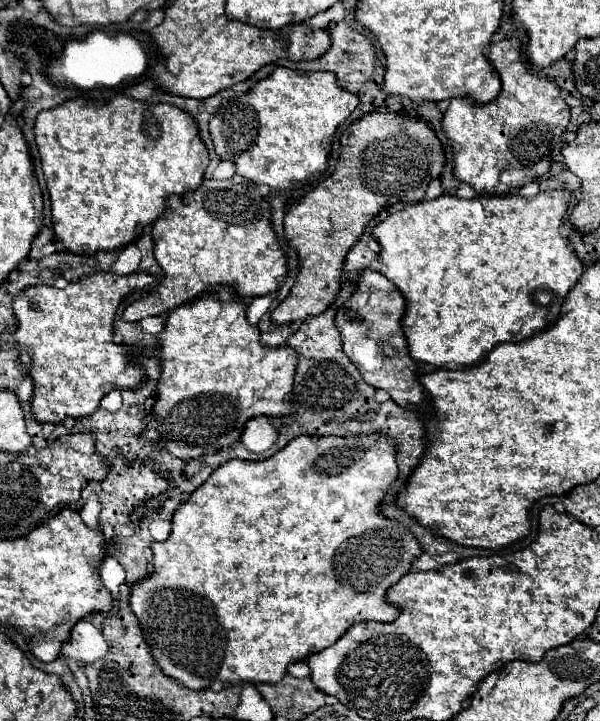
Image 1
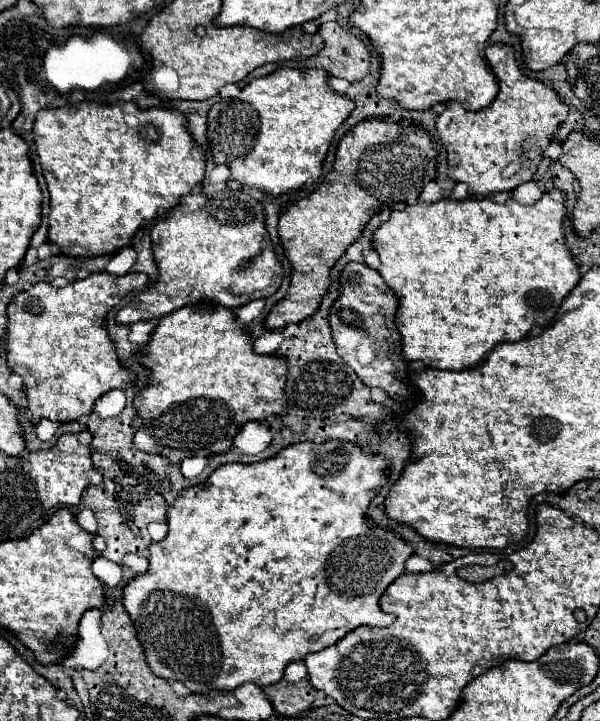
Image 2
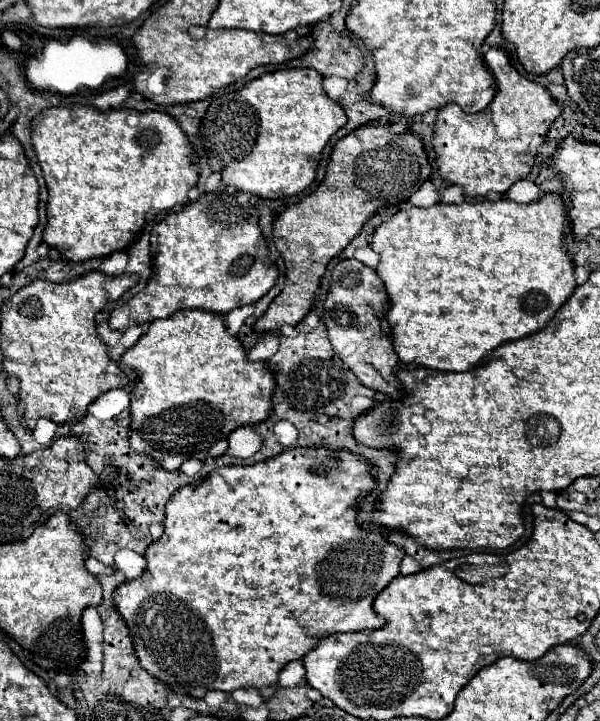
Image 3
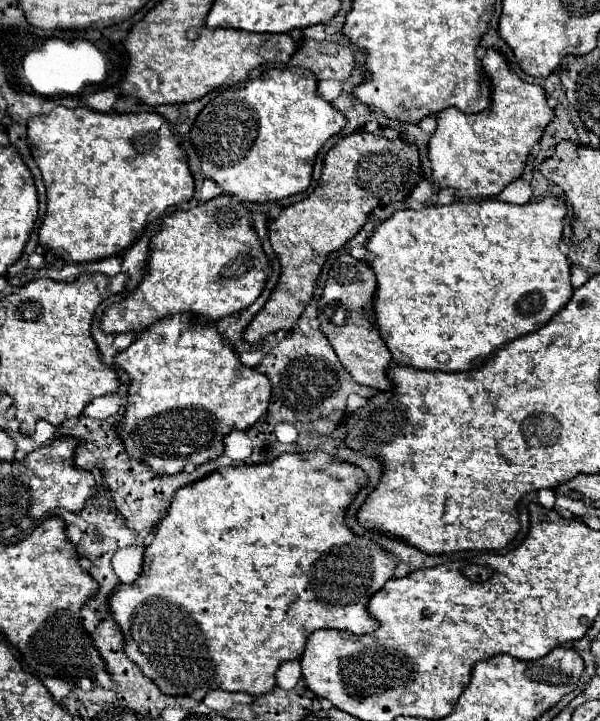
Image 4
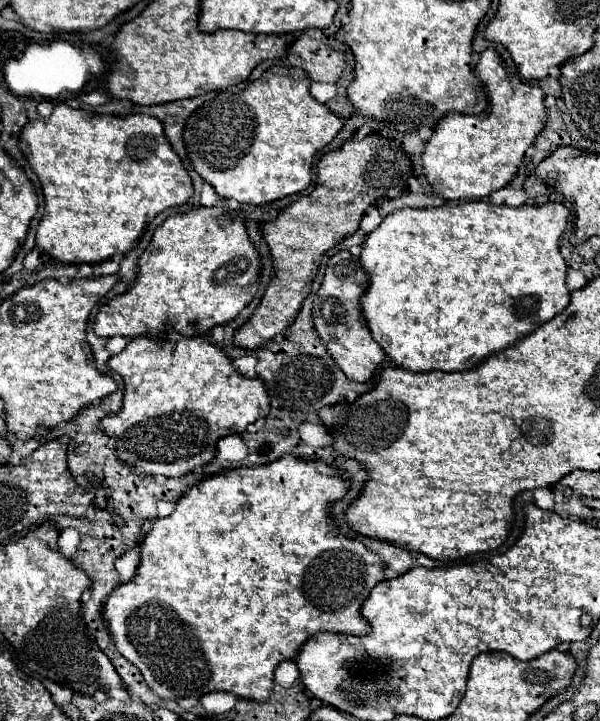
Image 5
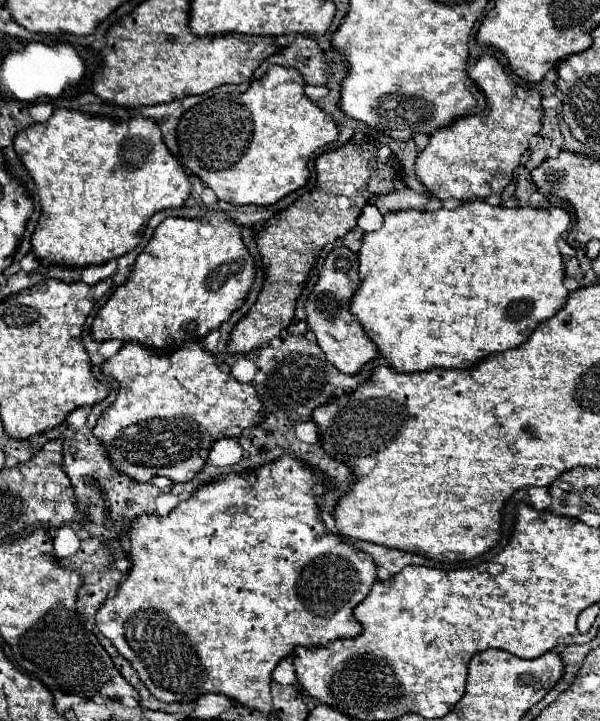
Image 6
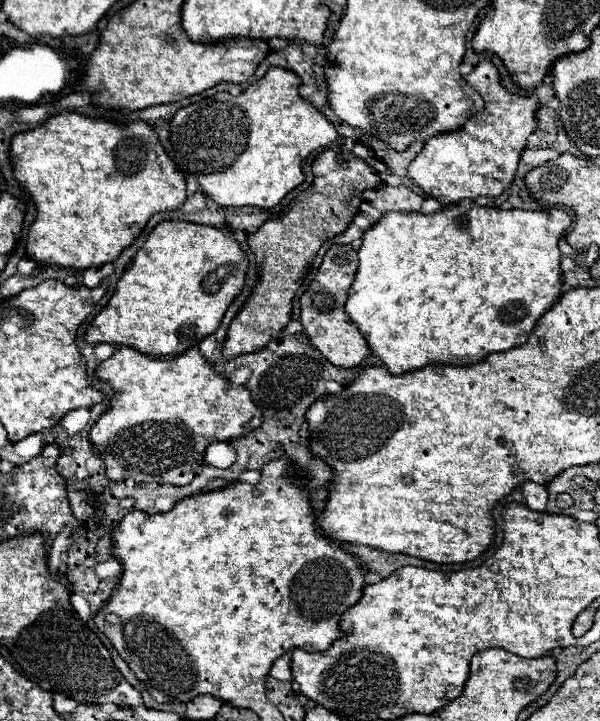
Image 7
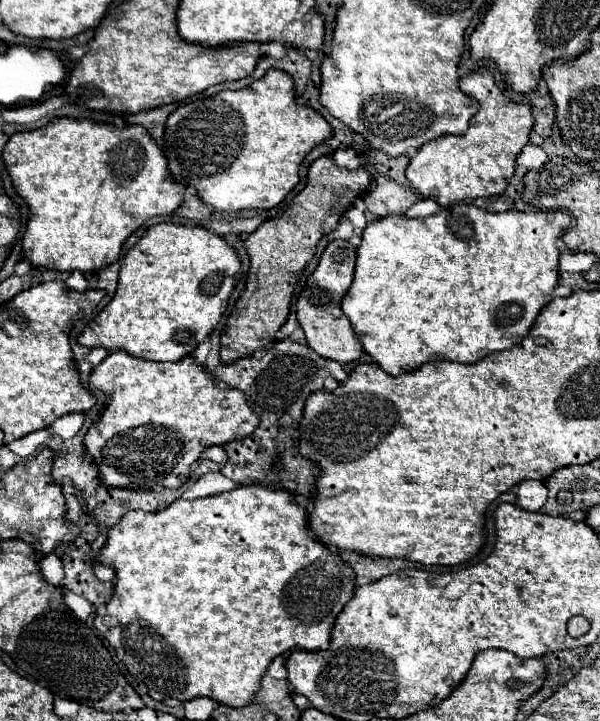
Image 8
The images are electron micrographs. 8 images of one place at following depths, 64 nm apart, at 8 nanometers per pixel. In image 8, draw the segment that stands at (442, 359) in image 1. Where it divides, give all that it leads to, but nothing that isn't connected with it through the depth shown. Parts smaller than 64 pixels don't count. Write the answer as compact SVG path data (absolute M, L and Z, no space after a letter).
M454 204L448 208L442 208L438 214L432 214L428 218L408 218L390 214L384 218L378 218L370 222L362 234L362 244L358 248L358 264L354 282L348 290L348 294L342 300L342 310L350 318L356 336L360 338L366 354L374 358L374 362L386 370L392 376L398 376L402 372L412 372L420 368L426 362L434 360L450 360L450 362L462 362L462 364L474 364L482 358L486 358L492 352L508 350L516 346L522 338L528 336L536 316L540 310L554 298L554 288L558 286L558 256L560 250L556 248L556 242L560 234L570 226L570 214L556 210L556 212L488 212L484 208L478 208L476 204Z

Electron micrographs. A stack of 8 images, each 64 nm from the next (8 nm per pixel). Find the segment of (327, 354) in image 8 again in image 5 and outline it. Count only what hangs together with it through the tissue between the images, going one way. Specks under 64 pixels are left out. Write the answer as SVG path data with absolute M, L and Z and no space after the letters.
M340 250L328 260L326 276L314 300L314 312L312 312L314 326L320 338L324 340L328 352L332 352L332 358L342 368L342 372L356 382L368 382L376 374L376 368L386 358L386 352L372 338L366 318L360 310L360 298L366 292L366 288L368 288L368 274L362 268L360 260L352 256L348 250Z

